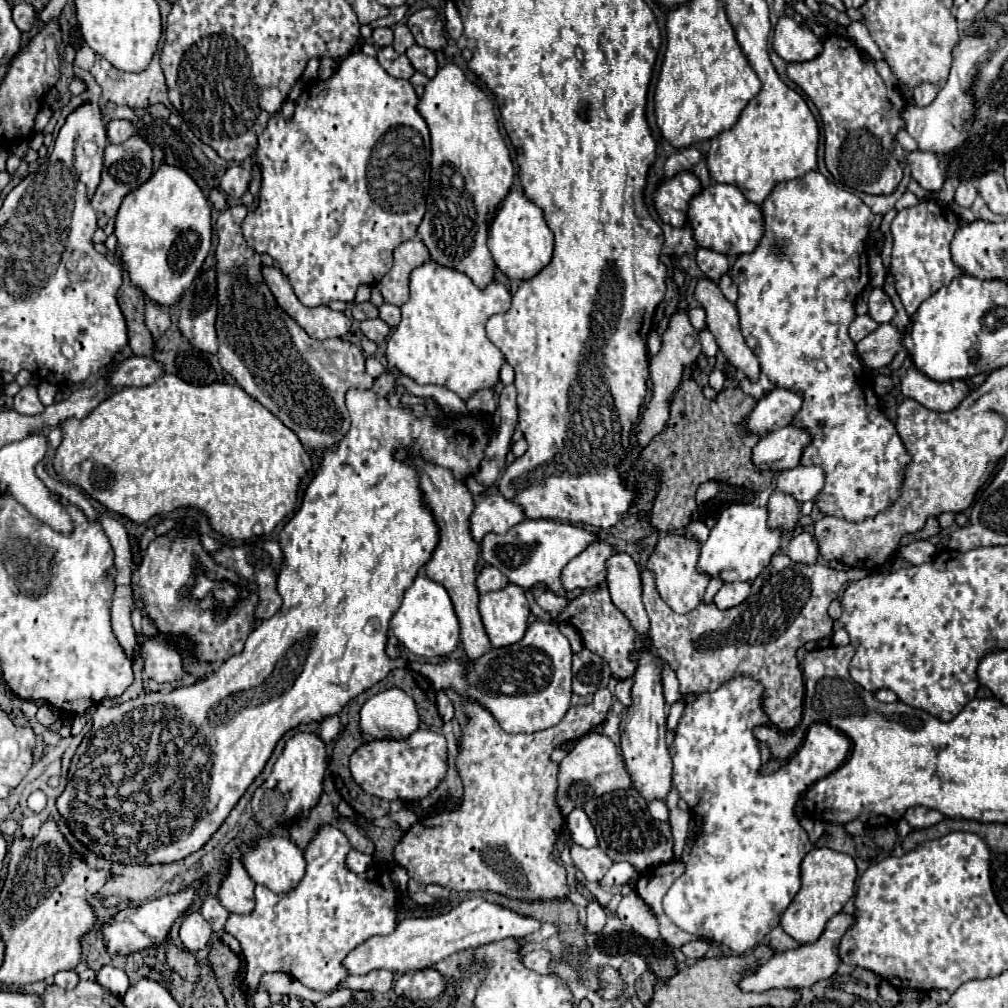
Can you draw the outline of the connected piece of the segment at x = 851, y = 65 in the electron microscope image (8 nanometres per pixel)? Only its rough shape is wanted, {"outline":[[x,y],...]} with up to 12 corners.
{"outline":[[851,39],[787,75],[821,113],[835,183],[891,195],[903,95]]}

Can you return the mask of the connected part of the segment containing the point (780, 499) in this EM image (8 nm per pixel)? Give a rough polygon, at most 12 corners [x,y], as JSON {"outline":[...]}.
{"outline":[[773,491],[769,527],[793,529],[801,507],[793,495]]}

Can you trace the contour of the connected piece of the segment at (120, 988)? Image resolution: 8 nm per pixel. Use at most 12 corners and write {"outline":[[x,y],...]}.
{"outline":[[113,965],[97,971],[97,983],[117,997],[129,989],[127,973]]}

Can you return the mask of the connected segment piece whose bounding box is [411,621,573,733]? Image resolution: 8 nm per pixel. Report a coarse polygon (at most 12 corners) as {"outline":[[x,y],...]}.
{"outline":[[533,621],[519,643],[415,661],[437,691],[487,707],[507,733],[557,725],[571,701],[569,641]]}

